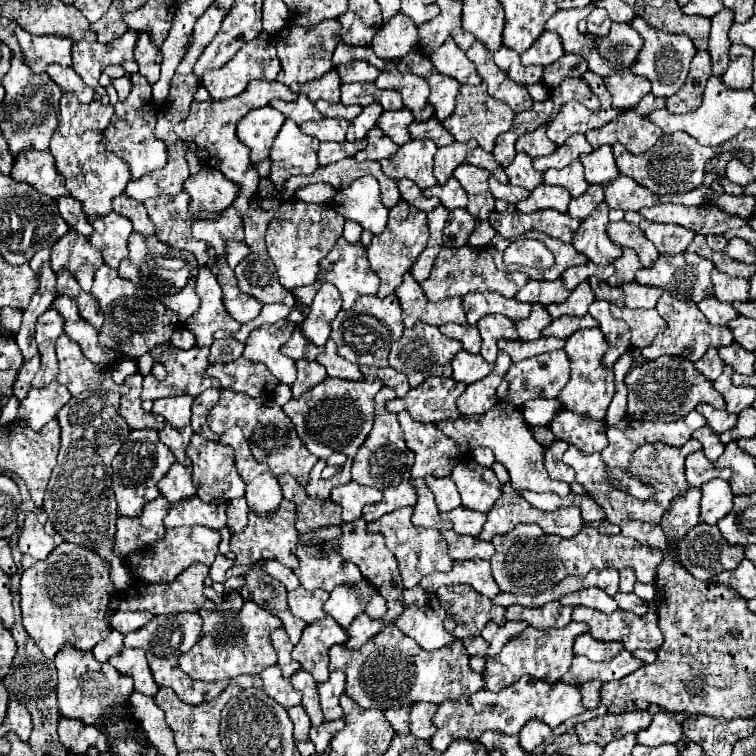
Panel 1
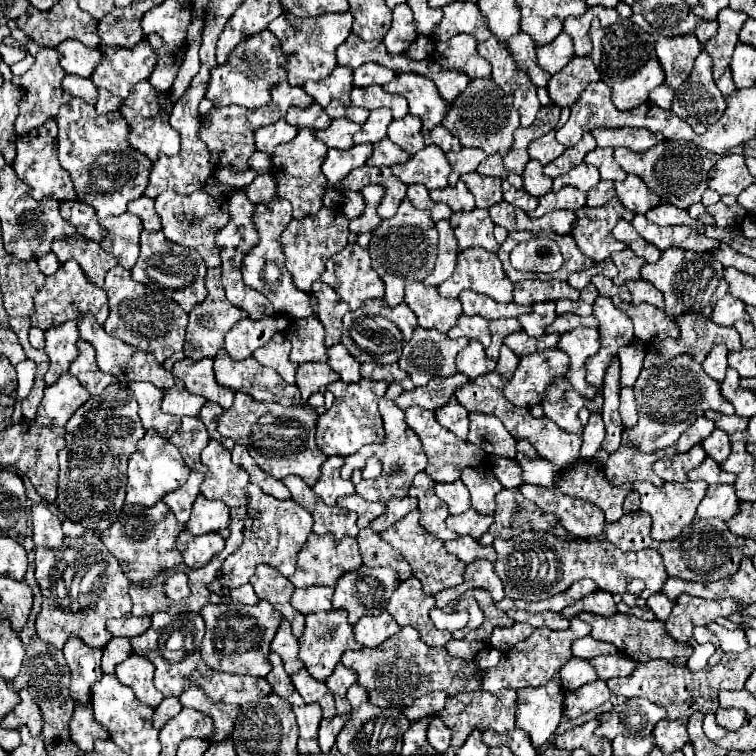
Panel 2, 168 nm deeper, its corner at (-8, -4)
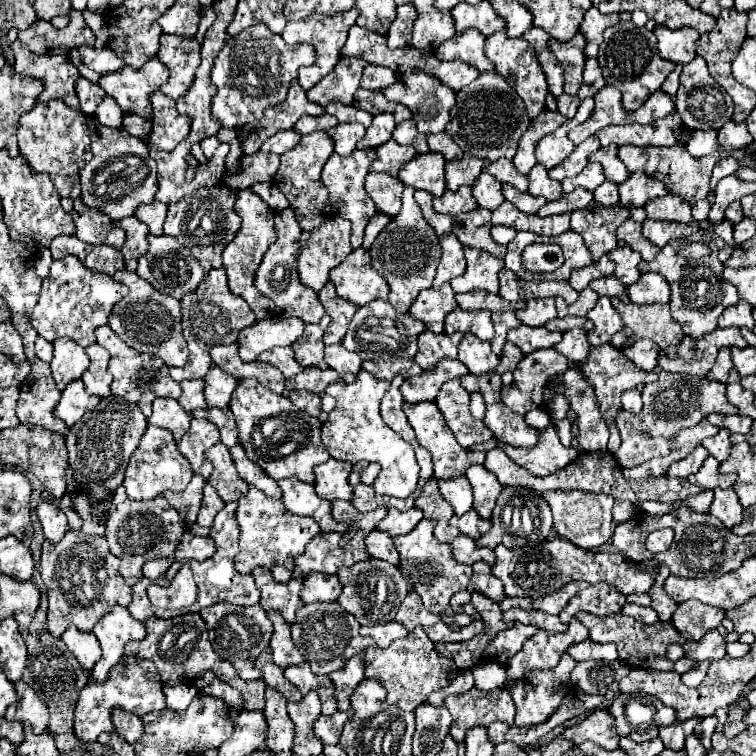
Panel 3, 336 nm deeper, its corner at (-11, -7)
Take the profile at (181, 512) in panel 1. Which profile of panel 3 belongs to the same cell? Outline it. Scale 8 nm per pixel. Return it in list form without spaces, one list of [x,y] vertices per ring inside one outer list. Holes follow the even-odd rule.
[[[206,482],[204,484],[204,500],[202,500],[202,508],[198,514],[198,524],[200,526],[212,526],[214,516],[224,508],[224,500],[218,496],[218,492]]]

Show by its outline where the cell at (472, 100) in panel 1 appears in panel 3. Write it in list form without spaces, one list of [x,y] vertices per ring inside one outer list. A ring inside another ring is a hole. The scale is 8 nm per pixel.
[[[484,72],[478,80],[464,86],[456,94],[456,104],[450,112],[446,132],[466,154],[482,156],[484,160],[496,162],[502,156],[514,158],[518,140],[526,132],[528,124],[530,116],[520,96],[512,88],[508,88],[506,80],[498,72]]]

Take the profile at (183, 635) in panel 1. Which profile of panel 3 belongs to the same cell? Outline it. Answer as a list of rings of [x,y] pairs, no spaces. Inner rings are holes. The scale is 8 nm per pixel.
[[[184,614],[184,616],[176,616],[170,620],[164,618],[148,618],[146,622],[146,638],[138,640],[138,642],[128,642],[126,644],[126,654],[136,656],[136,658],[146,658],[152,660],[160,672],[160,678],[164,684],[168,686],[176,686],[176,684],[184,684],[184,682],[192,682],[198,672],[202,670],[212,670],[222,682],[230,684],[232,688],[242,692],[244,698],[244,708],[246,710],[262,710],[264,708],[264,680],[242,680],[238,676],[238,672],[232,668],[230,662],[222,660],[218,654],[214,654],[210,642],[208,642],[208,628],[204,624],[204,620],[200,618],[200,614]],[[166,634],[174,634],[174,642],[168,646],[162,646]]]

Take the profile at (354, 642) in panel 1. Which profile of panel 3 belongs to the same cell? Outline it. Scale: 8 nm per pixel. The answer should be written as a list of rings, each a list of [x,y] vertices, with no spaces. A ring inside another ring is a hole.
[[[390,622],[390,624],[382,624],[382,626],[362,626],[360,634],[374,638],[374,642],[380,648],[388,648],[394,640],[408,636],[408,630],[398,622]]]

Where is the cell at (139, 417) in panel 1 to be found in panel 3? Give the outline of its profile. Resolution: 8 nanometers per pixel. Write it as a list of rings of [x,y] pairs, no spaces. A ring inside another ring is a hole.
[[[160,398],[154,400],[154,412],[148,418],[148,424],[160,426],[172,432],[176,442],[188,432],[192,416],[180,408],[180,404],[174,398]]]

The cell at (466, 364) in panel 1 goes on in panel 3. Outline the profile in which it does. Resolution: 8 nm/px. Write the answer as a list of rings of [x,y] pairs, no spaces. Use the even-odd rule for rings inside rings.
[[[466,334],[458,344],[458,360],[462,360],[472,374],[492,372],[498,366],[498,356],[492,354],[490,342],[484,342],[474,334]]]

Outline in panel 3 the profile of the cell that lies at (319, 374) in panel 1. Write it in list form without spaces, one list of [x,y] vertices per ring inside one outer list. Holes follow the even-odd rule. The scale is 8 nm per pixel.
[[[304,368],[298,376],[286,380],[286,388],[288,390],[308,390],[308,392],[320,394],[332,382],[340,382],[340,376],[336,370],[332,370],[332,368],[326,368],[326,370]]]

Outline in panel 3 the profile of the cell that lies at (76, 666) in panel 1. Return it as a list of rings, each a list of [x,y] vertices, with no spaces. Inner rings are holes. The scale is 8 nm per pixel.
[[[68,626],[60,638],[66,642],[68,650],[80,660],[82,668],[90,670],[96,664],[96,660],[102,656],[98,640],[92,632],[82,632],[76,626]]]

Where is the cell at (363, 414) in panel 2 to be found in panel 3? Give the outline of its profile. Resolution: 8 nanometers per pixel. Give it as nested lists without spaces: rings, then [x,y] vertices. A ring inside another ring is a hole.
[[[360,372],[352,384],[338,382],[326,388],[326,394],[334,396],[336,408],[328,414],[328,420],[322,426],[322,442],[332,458],[344,460],[350,464],[358,462],[380,462],[382,470],[374,481],[373,488],[378,494],[408,498],[418,484],[418,470],[412,446],[406,440],[400,440],[380,416],[380,400],[388,390],[386,380],[378,380],[368,372]]]

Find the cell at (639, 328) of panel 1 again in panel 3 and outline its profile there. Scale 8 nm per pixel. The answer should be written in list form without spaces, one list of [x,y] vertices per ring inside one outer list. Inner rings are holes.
[[[612,298],[614,308],[618,310],[624,328],[610,338],[610,346],[624,350],[638,338],[654,340],[662,350],[668,346],[678,346],[684,338],[680,324],[670,316],[668,304],[624,304],[618,298]]]

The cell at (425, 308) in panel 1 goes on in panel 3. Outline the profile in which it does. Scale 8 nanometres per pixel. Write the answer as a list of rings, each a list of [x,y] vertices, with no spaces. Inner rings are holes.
[[[442,284],[438,290],[430,288],[420,292],[420,296],[416,298],[416,304],[412,304],[410,314],[424,322],[424,326],[432,332],[442,332],[444,330],[444,318],[448,312],[452,312],[452,308],[456,308],[458,302],[454,298],[454,292],[450,288],[450,284]]]

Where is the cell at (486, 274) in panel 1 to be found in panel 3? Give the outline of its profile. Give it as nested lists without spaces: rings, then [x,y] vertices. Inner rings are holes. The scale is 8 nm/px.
[[[464,248],[464,256],[468,262],[466,272],[460,278],[452,278],[454,292],[472,292],[486,290],[498,294],[498,272],[504,266],[504,260],[476,248]]]

